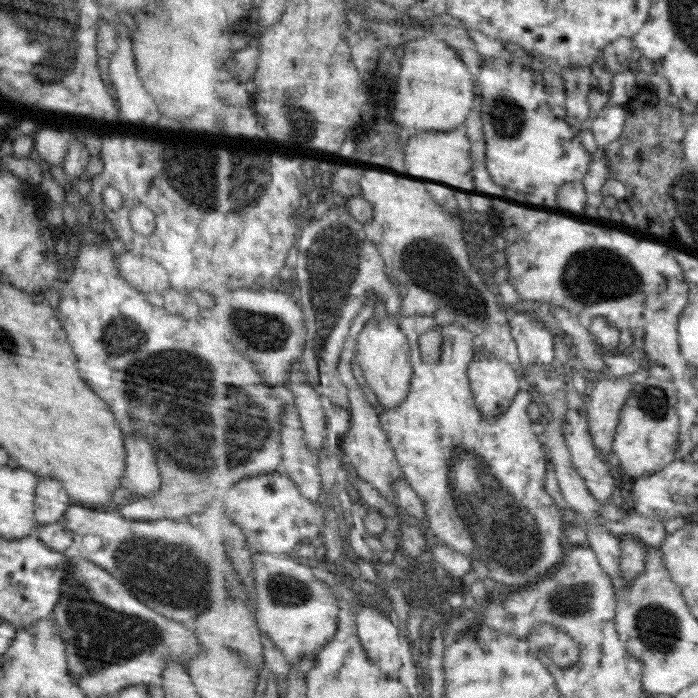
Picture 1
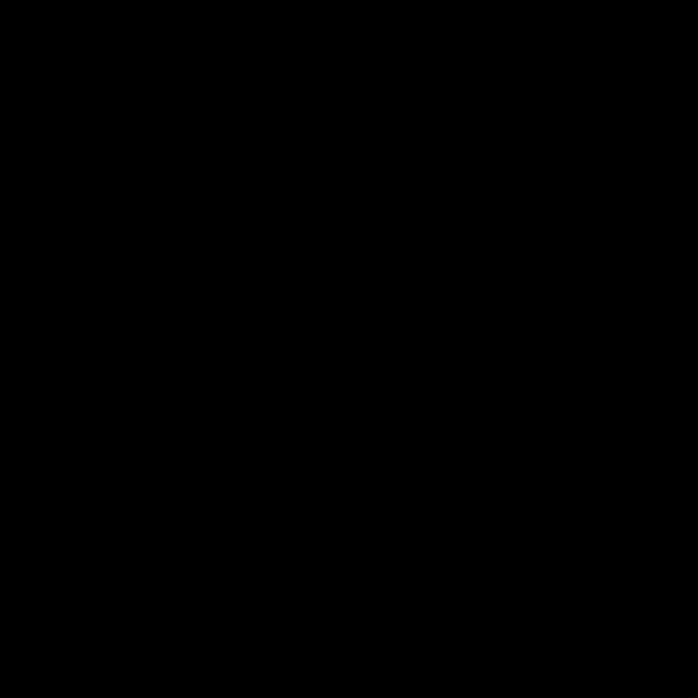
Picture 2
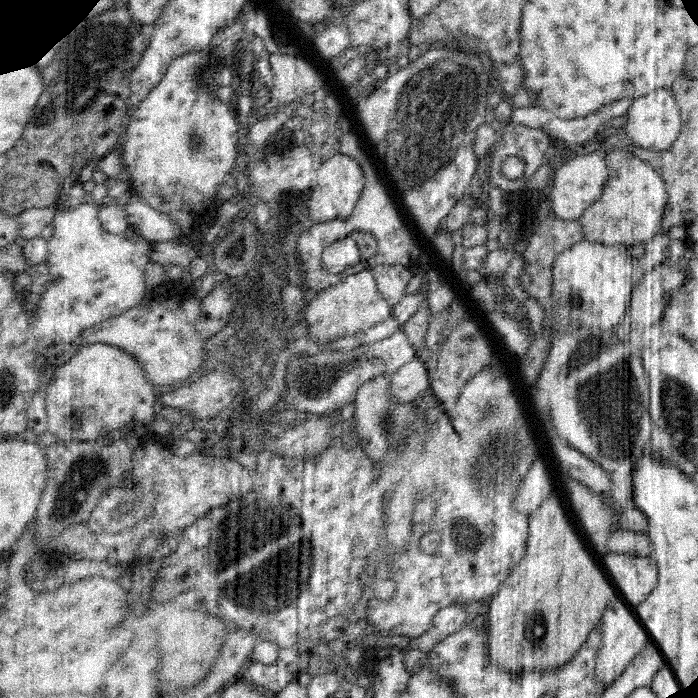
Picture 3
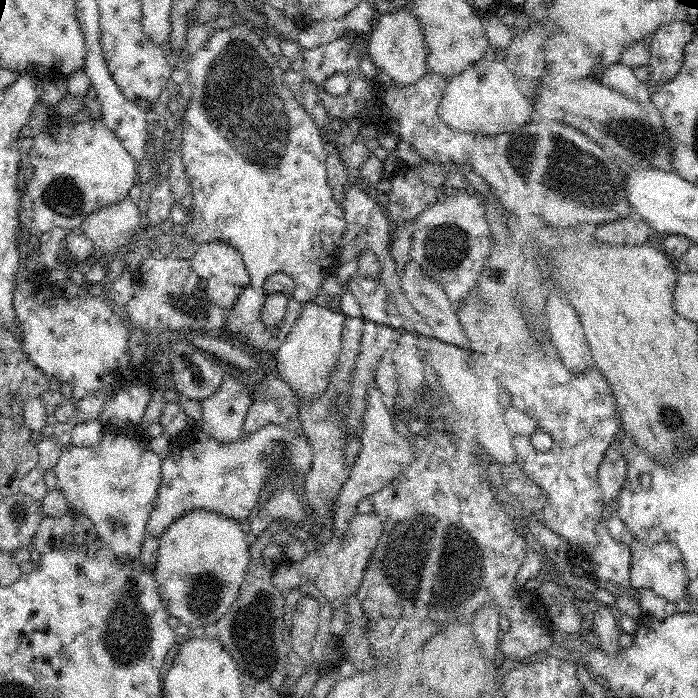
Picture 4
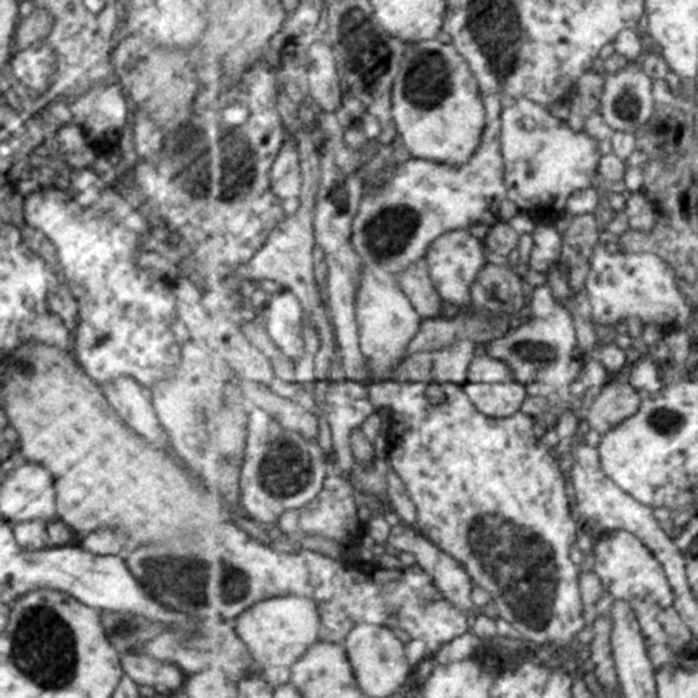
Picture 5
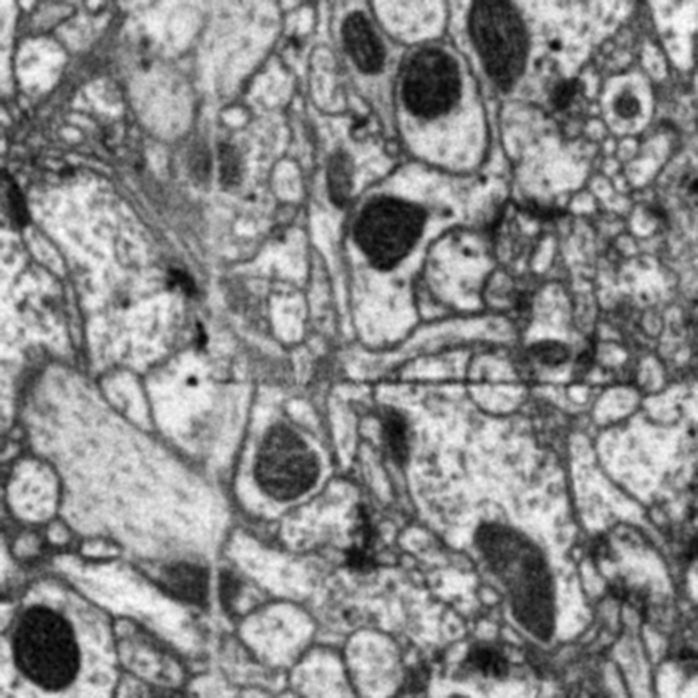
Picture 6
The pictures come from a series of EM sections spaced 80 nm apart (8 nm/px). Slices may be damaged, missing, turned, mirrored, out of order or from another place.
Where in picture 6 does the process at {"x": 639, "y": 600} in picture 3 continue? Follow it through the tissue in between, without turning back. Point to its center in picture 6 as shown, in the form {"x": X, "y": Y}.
{"x": 32, "y": 493}

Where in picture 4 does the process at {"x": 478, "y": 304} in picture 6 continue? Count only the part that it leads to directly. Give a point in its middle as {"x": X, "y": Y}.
{"x": 222, "y": 413}

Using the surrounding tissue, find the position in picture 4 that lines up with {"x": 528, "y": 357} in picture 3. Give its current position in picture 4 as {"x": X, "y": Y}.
{"x": 486, "y": 199}

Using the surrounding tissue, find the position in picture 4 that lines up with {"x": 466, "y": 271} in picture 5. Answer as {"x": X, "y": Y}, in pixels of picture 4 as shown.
{"x": 216, "y": 394}

